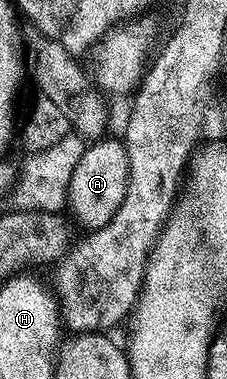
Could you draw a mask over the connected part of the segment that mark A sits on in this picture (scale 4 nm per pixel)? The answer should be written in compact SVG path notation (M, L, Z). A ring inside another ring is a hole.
M102 138L90 143L85 149L83 158L79 158L79 166L75 166L75 174L71 174L69 183L68 211L73 211L72 219L82 224L83 229L101 228L111 222L112 216L123 202L127 194L129 181L129 159L124 143L120 139Z

